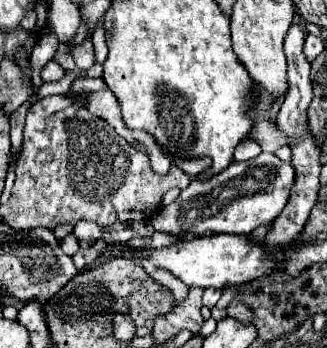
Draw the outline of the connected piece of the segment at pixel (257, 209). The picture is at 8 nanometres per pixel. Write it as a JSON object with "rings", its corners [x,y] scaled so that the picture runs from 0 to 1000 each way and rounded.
{"rings":[[[798,437],[774,460],[713,466],[694,489],[627,523],[590,517],[554,546],[547,569],[517,592],[498,592],[462,638],[480,667],[554,684],[609,684],[670,667],[768,672],[786,649],[810,649],[859,615],[884,575],[896,517],[902,489],[884,466],[853,460],[841,443]]]}

